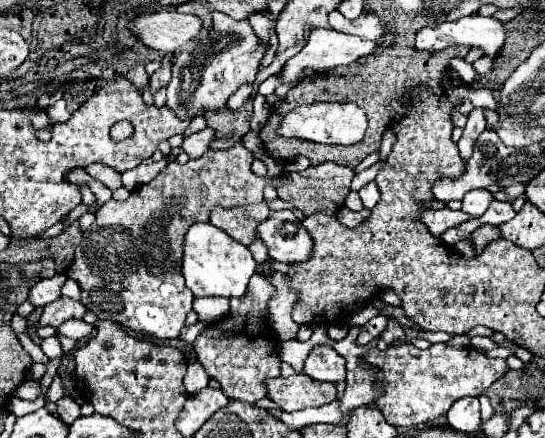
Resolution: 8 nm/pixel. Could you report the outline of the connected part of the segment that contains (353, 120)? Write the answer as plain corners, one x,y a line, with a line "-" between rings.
315,102
311,106
299,106
291,110
283,120
277,130
281,136
291,136
291,138
305,138
311,142
319,144
357,144
367,128
367,118
365,112
351,102
339,104
339,102

